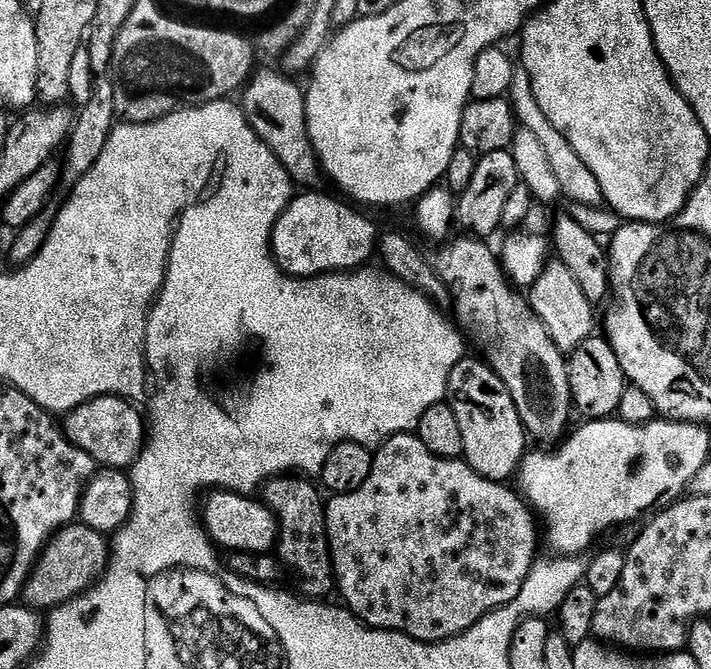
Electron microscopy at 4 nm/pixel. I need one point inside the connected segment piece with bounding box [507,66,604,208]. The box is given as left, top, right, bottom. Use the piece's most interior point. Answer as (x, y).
(576, 181)

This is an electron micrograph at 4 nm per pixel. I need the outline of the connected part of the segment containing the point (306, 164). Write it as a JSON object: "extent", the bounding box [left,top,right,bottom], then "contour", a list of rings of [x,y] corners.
{"extent":[242,71,322,186],"contour":[[[283,71],[260,72],[249,79],[243,89],[242,107],[249,126],[270,146],[272,153],[282,162],[282,166],[288,171],[288,177],[293,185],[308,184],[304,186],[316,186],[322,180],[322,169],[319,160],[316,159],[316,151],[308,137],[306,126],[306,102],[304,101],[305,89],[295,84],[295,79],[289,78]]]}

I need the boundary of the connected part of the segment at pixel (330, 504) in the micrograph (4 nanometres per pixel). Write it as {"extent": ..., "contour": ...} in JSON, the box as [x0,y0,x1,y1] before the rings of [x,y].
{"extent":[326,434,538,642],"contour":[[[401,434],[385,440],[375,449],[370,478],[366,478],[366,482],[362,482],[358,490],[333,495],[332,500],[329,499],[326,504],[326,526],[332,555],[332,569],[336,575],[338,596],[340,592],[341,598],[345,600],[341,601],[348,611],[353,612],[369,628],[378,628],[385,632],[400,632],[403,636],[425,642],[439,642],[448,640],[451,636],[461,636],[473,628],[486,613],[514,602],[514,598],[518,598],[518,590],[522,590],[522,582],[526,582],[533,564],[538,559],[538,553],[536,553],[538,520],[523,495],[515,487],[512,487],[513,489],[508,487],[512,486],[499,480],[482,478],[482,474],[475,472],[463,458],[447,460],[430,454],[430,450],[422,446],[419,436],[415,434]]]}

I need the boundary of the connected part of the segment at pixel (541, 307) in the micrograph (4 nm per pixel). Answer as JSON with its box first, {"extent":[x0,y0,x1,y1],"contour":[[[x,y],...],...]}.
{"extent":[527,259,597,354],"contour":[[[553,259],[546,264],[527,297],[534,314],[538,314],[542,326],[546,326],[546,334],[550,334],[554,346],[558,346],[562,353],[571,354],[578,350],[578,346],[582,346],[582,342],[586,342],[586,338],[590,338],[597,331],[597,309],[586,298],[586,294],[582,294],[582,286],[578,286],[574,274],[570,274],[570,270],[566,270],[560,260]]]}

